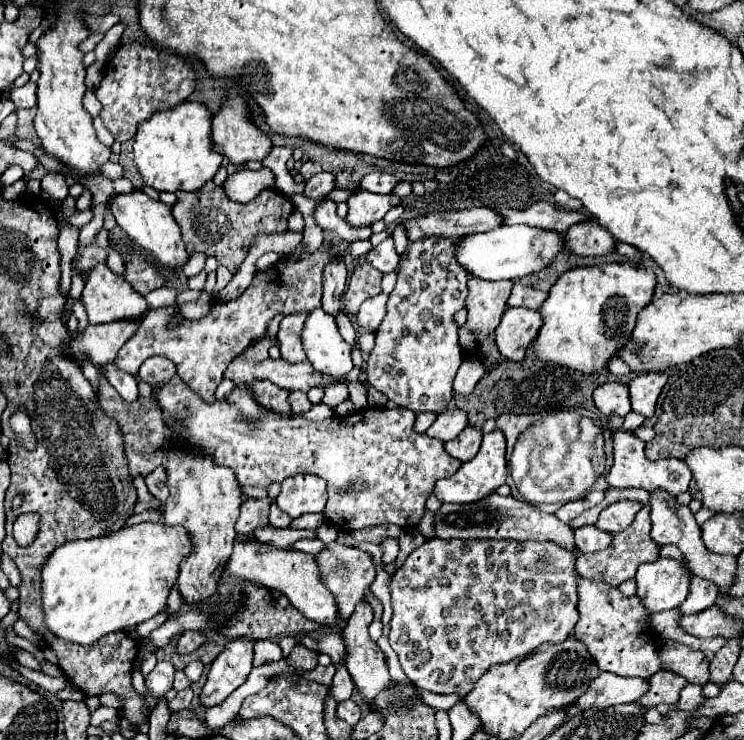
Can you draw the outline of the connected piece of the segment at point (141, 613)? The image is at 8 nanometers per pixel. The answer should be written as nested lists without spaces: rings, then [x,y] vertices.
[[[143,522],[125,526],[115,536],[101,536],[93,540],[77,540],[57,548],[43,568],[43,610],[47,628],[63,640],[75,644],[93,644],[109,632],[137,626],[153,618],[167,606],[167,596],[177,586],[179,564],[193,548],[191,536],[181,526],[165,526],[161,522]]]

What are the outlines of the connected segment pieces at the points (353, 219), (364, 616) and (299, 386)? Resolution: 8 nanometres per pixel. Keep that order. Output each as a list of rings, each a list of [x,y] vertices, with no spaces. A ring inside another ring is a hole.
[[[367,190],[353,192],[347,200],[349,212],[347,212],[347,222],[351,226],[369,226],[377,220],[381,220],[393,206],[399,206],[403,200],[395,194],[381,196],[381,194],[371,194]]]
[[[361,600],[357,606],[355,606],[355,612],[351,614],[351,618],[347,620],[343,632],[341,632],[341,638],[343,638],[343,644],[345,644],[345,650],[347,650],[347,670],[359,690],[359,696],[363,698],[365,704],[371,704],[373,698],[389,684],[389,670],[387,670],[387,664],[385,664],[385,654],[381,652],[381,648],[369,638],[369,624],[373,622],[373,608]]]
[[[279,314],[273,322],[269,322],[265,340],[259,340],[257,344],[249,346],[245,354],[237,356],[237,358],[227,366],[227,370],[223,372],[223,378],[231,380],[231,382],[235,382],[235,384],[251,384],[251,382],[255,382],[255,380],[269,380],[269,382],[273,382],[273,384],[277,384],[277,386],[281,386],[281,388],[289,388],[291,392],[295,392],[295,390],[309,392],[309,388],[313,388],[313,386],[325,388],[327,384],[333,382],[333,380],[325,380],[323,376],[317,376],[317,372],[313,372],[313,366],[311,366],[307,360],[305,360],[305,362],[299,362],[299,364],[289,364],[289,362],[285,362],[283,358],[281,358],[281,360],[271,360],[271,358],[269,358],[267,350],[276,343],[279,322],[281,322],[281,318],[284,318],[284,316],[285,315]]]

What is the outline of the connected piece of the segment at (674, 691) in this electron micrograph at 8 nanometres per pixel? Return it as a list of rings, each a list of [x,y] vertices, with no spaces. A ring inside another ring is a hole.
[[[661,670],[661,672],[653,674],[647,682],[649,682],[649,690],[645,692],[645,696],[641,696],[637,700],[637,704],[645,706],[645,708],[653,708],[661,702],[675,704],[679,700],[681,688],[687,684],[683,676],[677,676],[669,670]]]

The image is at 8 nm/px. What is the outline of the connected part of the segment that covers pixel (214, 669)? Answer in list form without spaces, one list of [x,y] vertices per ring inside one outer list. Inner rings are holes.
[[[239,636],[231,640],[225,650],[213,660],[207,684],[201,692],[201,704],[205,708],[221,704],[233,690],[237,690],[253,668],[253,646],[255,640]]]

